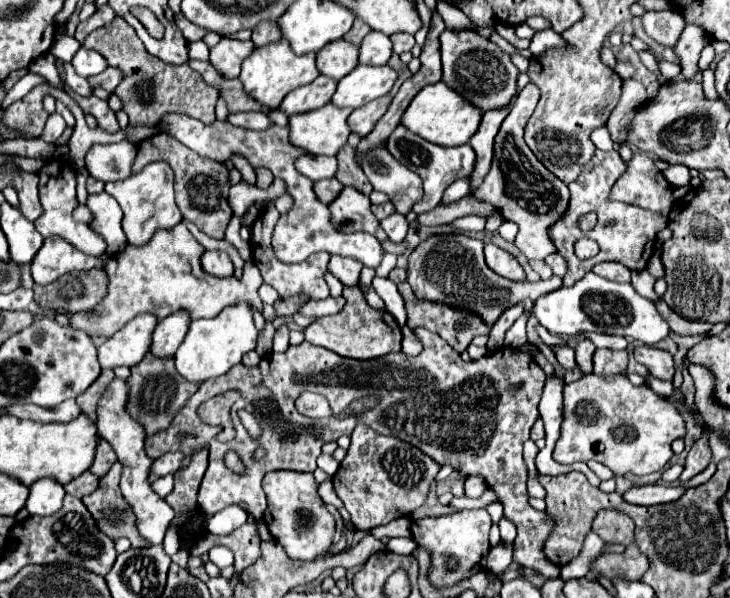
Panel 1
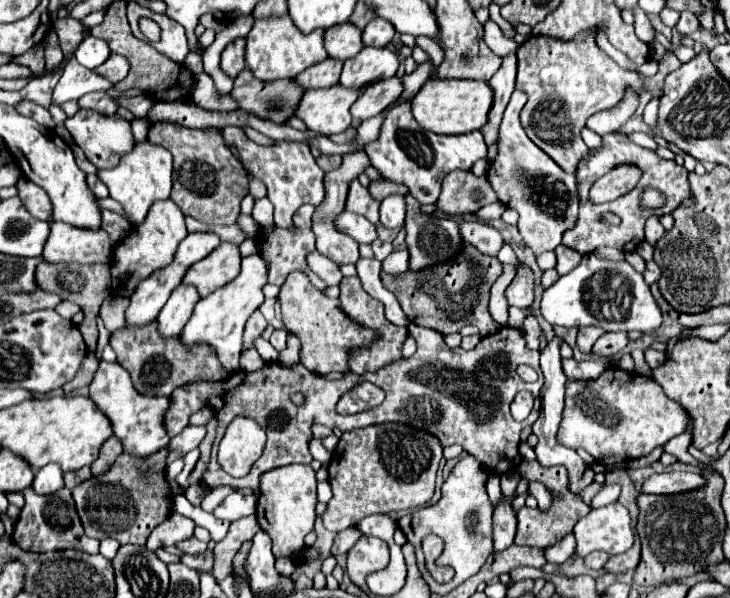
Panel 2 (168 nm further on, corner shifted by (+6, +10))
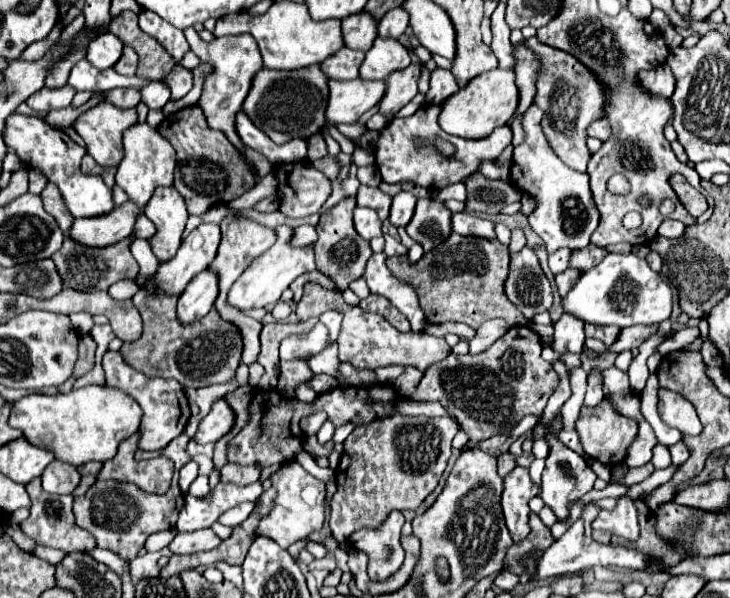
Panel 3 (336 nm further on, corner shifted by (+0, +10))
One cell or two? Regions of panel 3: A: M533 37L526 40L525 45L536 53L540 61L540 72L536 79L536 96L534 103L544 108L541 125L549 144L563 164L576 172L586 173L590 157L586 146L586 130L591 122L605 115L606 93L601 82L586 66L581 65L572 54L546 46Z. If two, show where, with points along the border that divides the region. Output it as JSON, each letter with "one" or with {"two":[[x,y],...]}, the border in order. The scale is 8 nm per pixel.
{"A":"one"}

